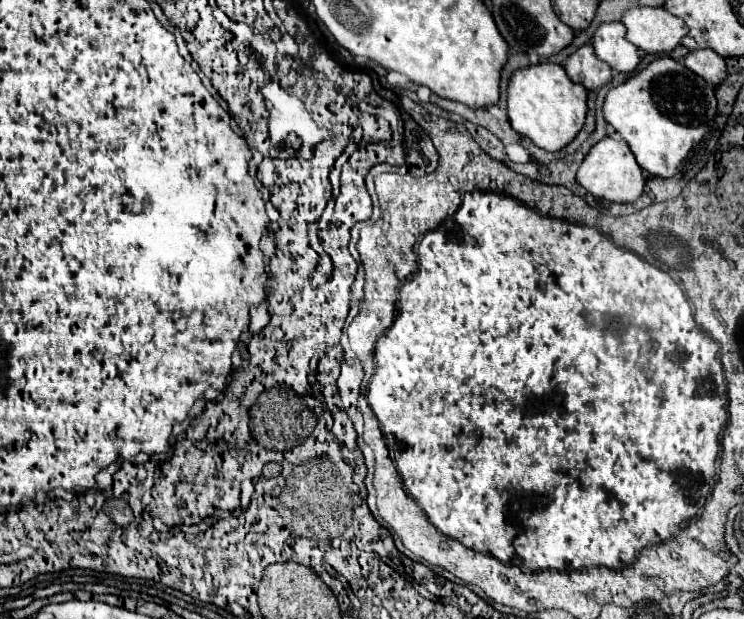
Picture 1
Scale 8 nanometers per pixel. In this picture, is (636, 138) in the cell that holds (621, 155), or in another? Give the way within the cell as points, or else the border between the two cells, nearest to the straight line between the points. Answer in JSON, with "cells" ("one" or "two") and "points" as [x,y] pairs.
{"cells":"two","points":[[616,136],[621,137],[628,144],[638,165],[648,176]]}

